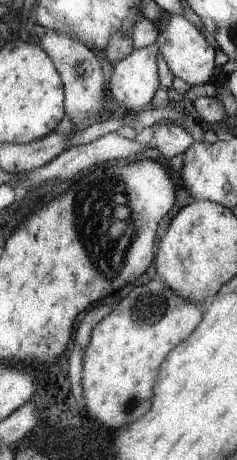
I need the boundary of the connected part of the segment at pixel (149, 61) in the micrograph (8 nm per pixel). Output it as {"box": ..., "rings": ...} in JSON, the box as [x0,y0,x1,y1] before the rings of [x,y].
{"box":[107,43,160,113],"rings":[[[153,43],[143,49],[133,49],[129,56],[115,63],[107,88],[111,100],[135,113],[141,111],[147,103],[151,103],[159,87],[159,53],[160,49]]]}

